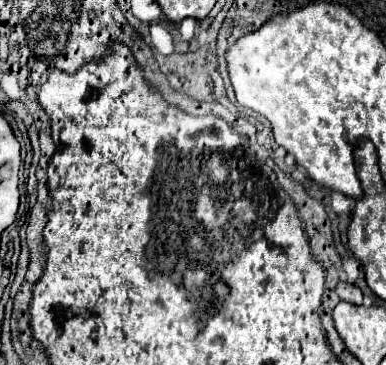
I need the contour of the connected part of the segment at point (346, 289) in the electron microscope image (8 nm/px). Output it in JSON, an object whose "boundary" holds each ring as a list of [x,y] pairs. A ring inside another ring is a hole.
{"boundary":[[[339,282],[337,284],[337,294],[339,294],[341,300],[347,300],[351,304],[361,304],[361,300],[363,300],[361,290],[357,286],[349,284],[349,282]]]}

